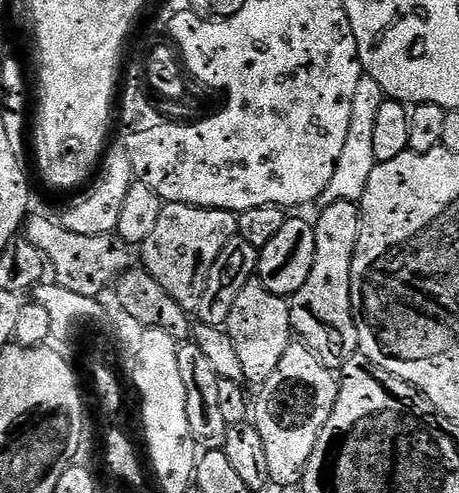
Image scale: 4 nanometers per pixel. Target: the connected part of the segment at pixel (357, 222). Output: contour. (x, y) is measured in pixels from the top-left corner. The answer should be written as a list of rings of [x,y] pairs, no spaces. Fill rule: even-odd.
[[[338,200],[334,204],[326,204],[323,209],[314,224],[316,262],[312,266],[312,274],[308,274],[308,282],[300,286],[295,296],[289,297],[290,317],[301,343],[311,348],[327,368],[338,370],[359,351],[350,275],[356,242],[362,229],[362,213],[353,200]]]

